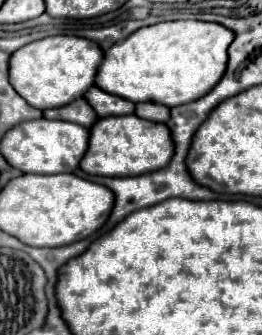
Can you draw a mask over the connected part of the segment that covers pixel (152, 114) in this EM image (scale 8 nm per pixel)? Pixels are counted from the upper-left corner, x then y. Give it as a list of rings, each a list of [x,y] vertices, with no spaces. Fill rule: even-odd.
[[[154,102],[136,104],[134,114],[144,118],[144,120],[152,120],[152,122],[166,122],[168,120],[168,108],[160,106],[160,104],[154,104]]]

